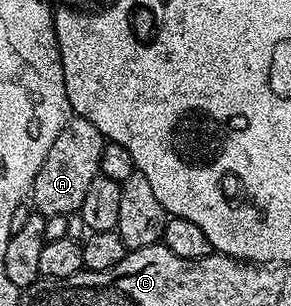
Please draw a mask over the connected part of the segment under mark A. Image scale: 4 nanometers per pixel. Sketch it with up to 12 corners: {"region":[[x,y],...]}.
{"region":[[72,116],[31,186],[34,213],[79,211],[103,134]]}

